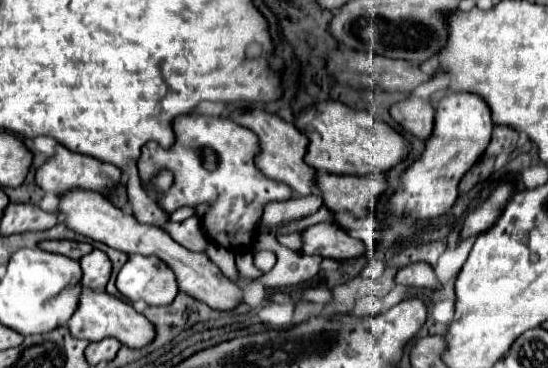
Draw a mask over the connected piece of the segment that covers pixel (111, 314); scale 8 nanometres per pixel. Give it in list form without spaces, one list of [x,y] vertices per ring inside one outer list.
[[[84,288],[80,292],[80,302],[72,318],[68,320],[68,330],[74,338],[82,338],[88,342],[98,342],[106,336],[112,336],[130,348],[142,348],[154,338],[154,326],[150,324],[150,320],[138,314],[128,302],[116,296],[110,296],[108,292],[96,292],[90,288]]]

